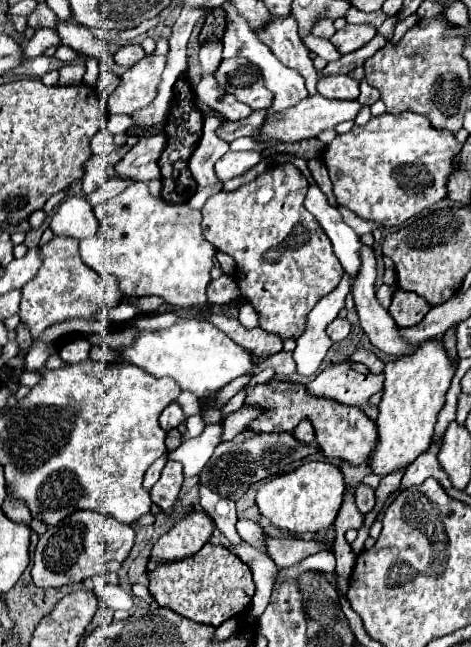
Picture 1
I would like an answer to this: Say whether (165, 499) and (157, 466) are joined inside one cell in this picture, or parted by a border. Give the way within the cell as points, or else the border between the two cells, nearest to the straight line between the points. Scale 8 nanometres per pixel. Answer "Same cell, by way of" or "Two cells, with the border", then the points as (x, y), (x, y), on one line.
Two cells, with the border (150, 491), (155, 482), (160, 478), (161, 472), (168, 461)

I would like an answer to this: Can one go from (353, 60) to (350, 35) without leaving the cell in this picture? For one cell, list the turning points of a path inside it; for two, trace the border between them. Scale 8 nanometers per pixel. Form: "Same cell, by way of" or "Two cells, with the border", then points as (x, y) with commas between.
Two cells, with the border (342, 55), (349, 54), (349, 52), (359, 51), (362, 47), (365, 47), (370, 41), (372, 41), (372, 39), (376, 37), (376, 35), (378, 34)

